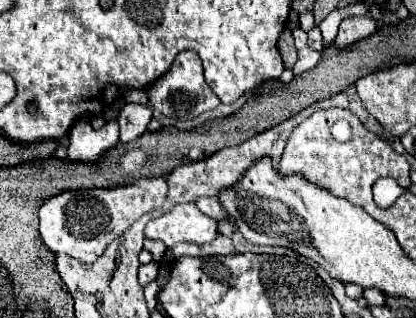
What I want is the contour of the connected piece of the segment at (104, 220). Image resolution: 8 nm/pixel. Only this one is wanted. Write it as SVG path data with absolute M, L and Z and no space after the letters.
M162 177L140 179L134 185L112 189L66 191L46 199L40 207L40 235L46 247L54 253L66 253L82 263L94 263L108 243L120 237L136 219L158 209L168 195L168 185Z

